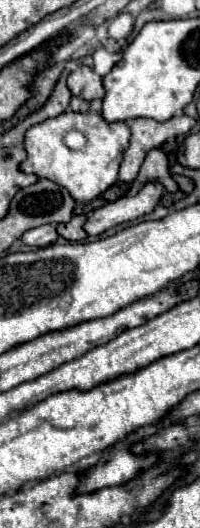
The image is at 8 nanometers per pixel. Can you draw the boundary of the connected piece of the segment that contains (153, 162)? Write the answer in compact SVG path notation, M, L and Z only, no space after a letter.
M153 149L147 153L147 157L139 169L139 175L135 179L135 185L141 187L149 181L159 181L169 193L177 191L177 183L171 179L171 173L169 173L167 155L161 149Z

